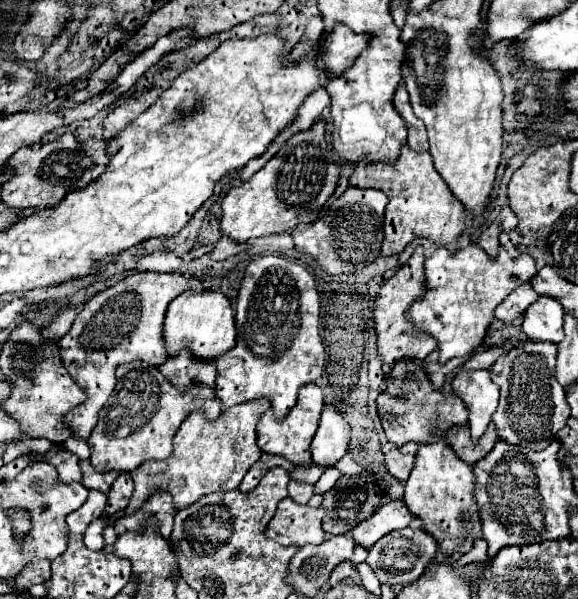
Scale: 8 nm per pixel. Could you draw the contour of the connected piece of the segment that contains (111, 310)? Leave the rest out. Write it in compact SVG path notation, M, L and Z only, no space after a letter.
M140 272L136 276L126 276L122 282L96 294L82 306L70 332L58 342L64 368L70 372L70 378L86 392L86 400L62 418L74 438L88 440L92 428L96 426L100 408L116 386L116 368L120 364L142 360L150 366L160 366L166 362L168 354L162 342L162 318L166 308L182 292L202 292L202 288L202 280L186 278L178 272Z

